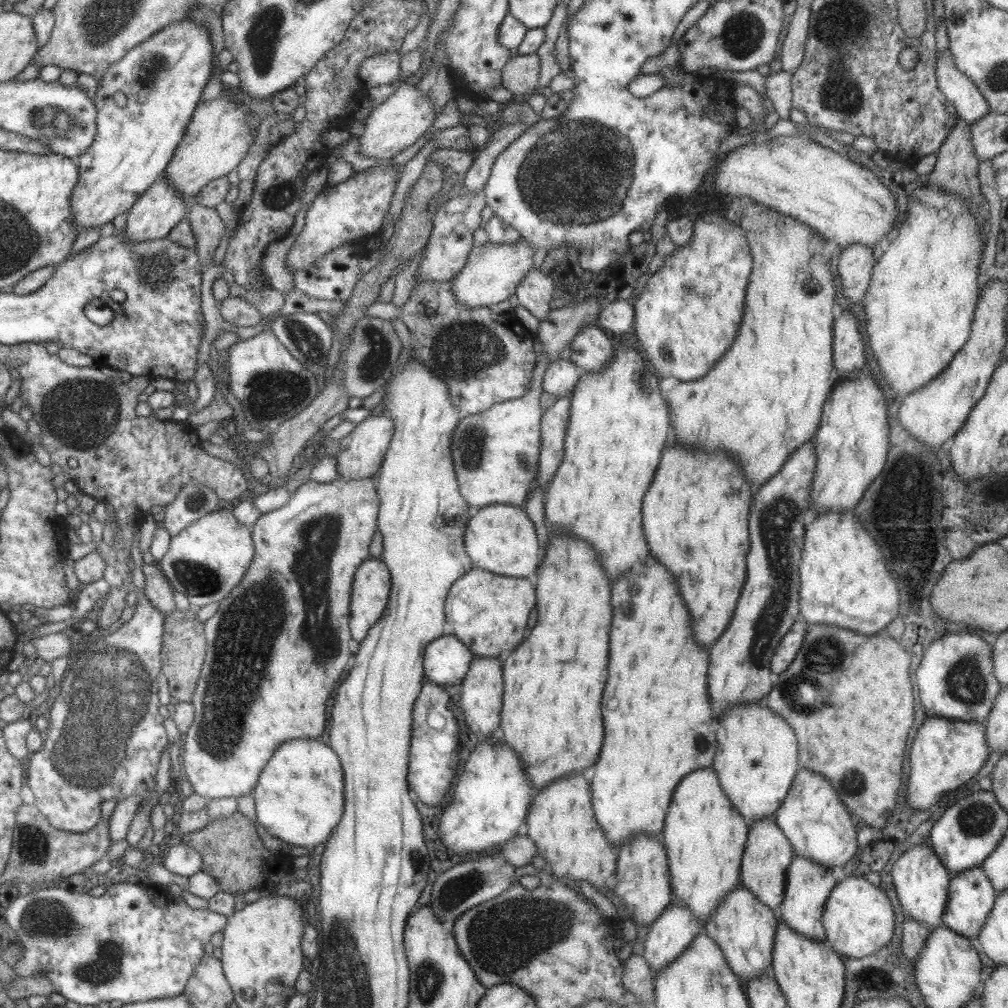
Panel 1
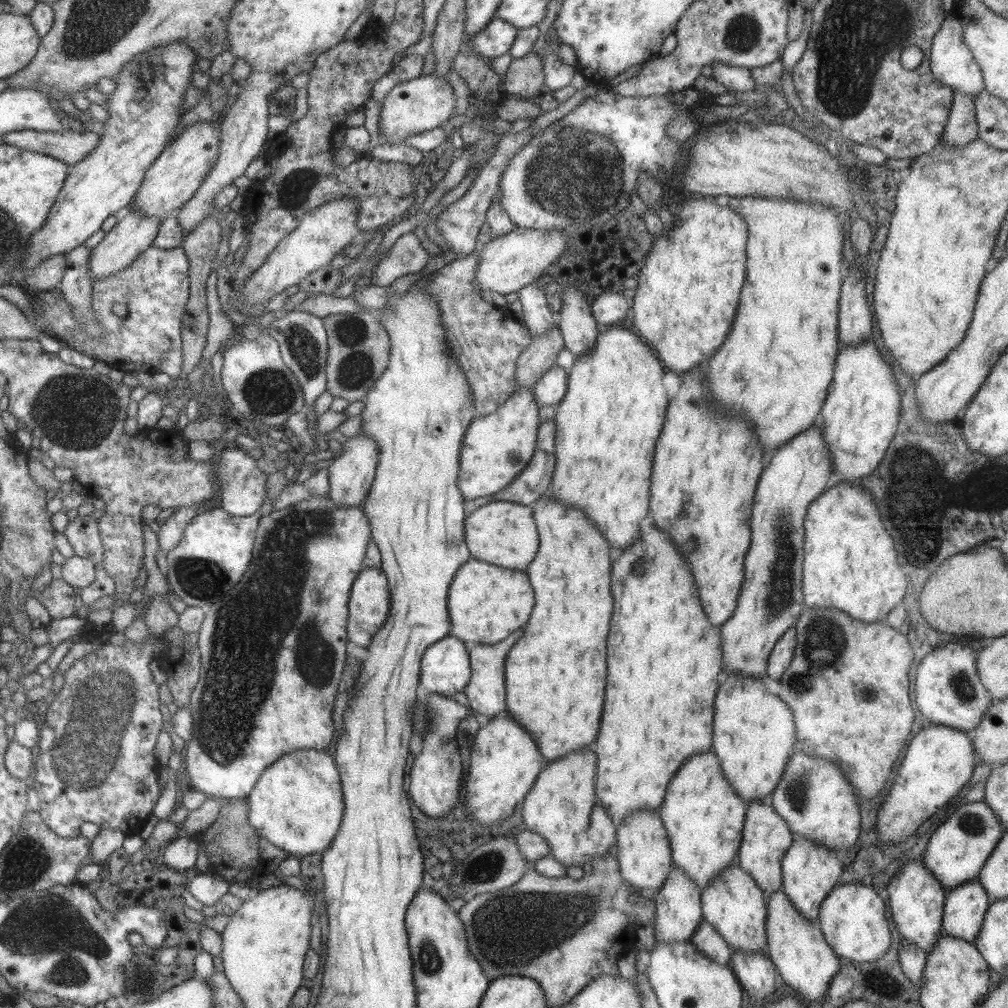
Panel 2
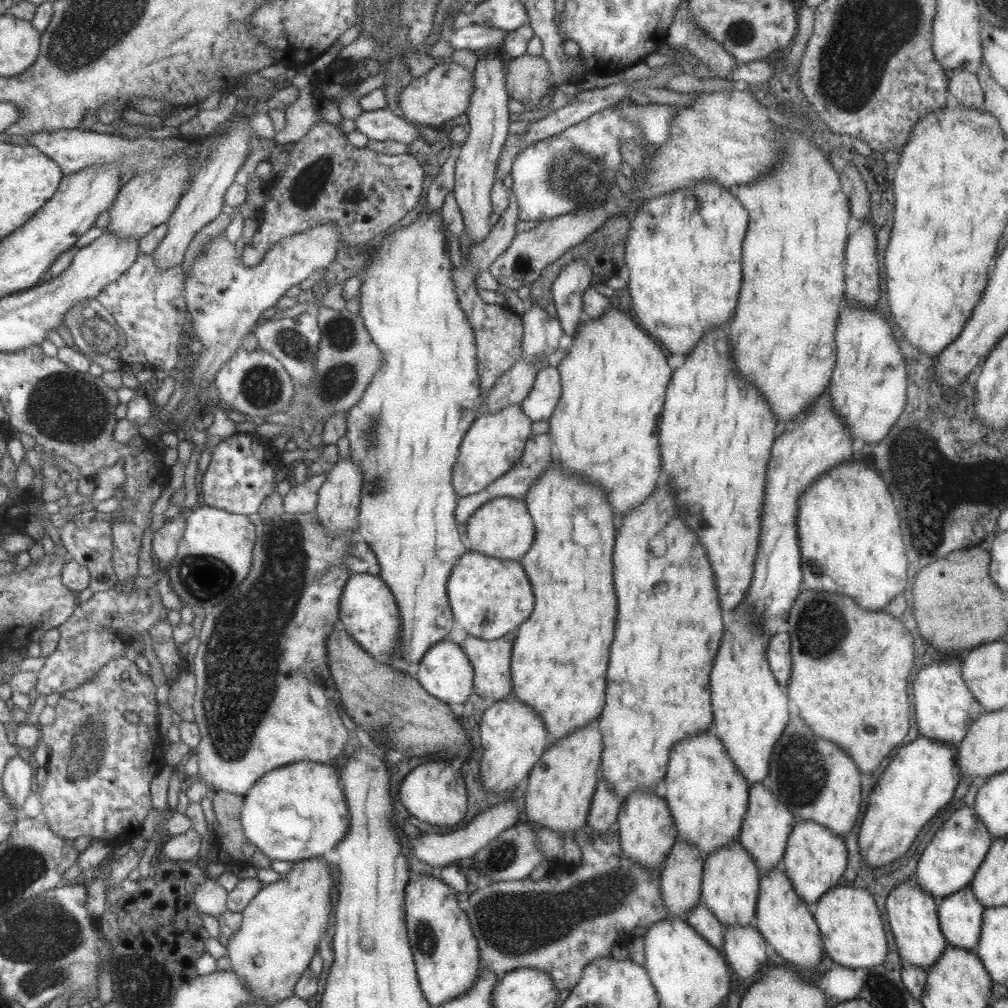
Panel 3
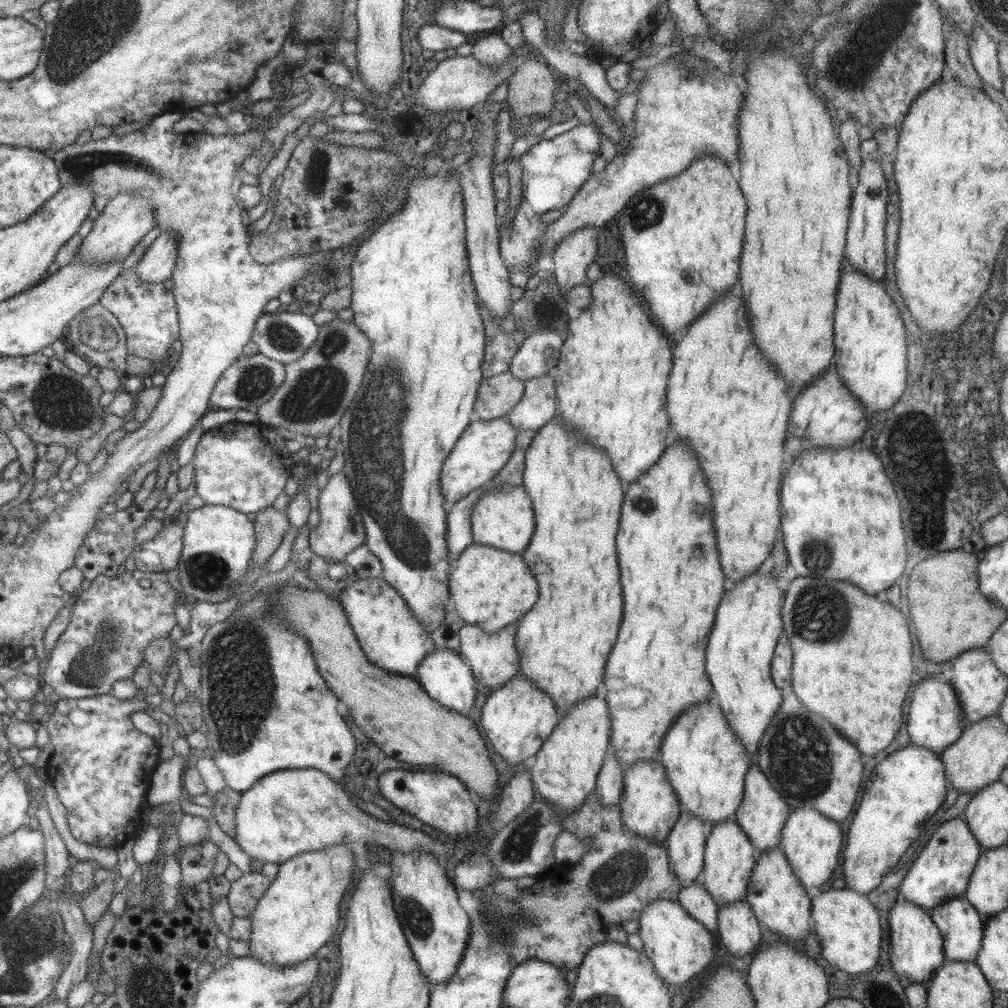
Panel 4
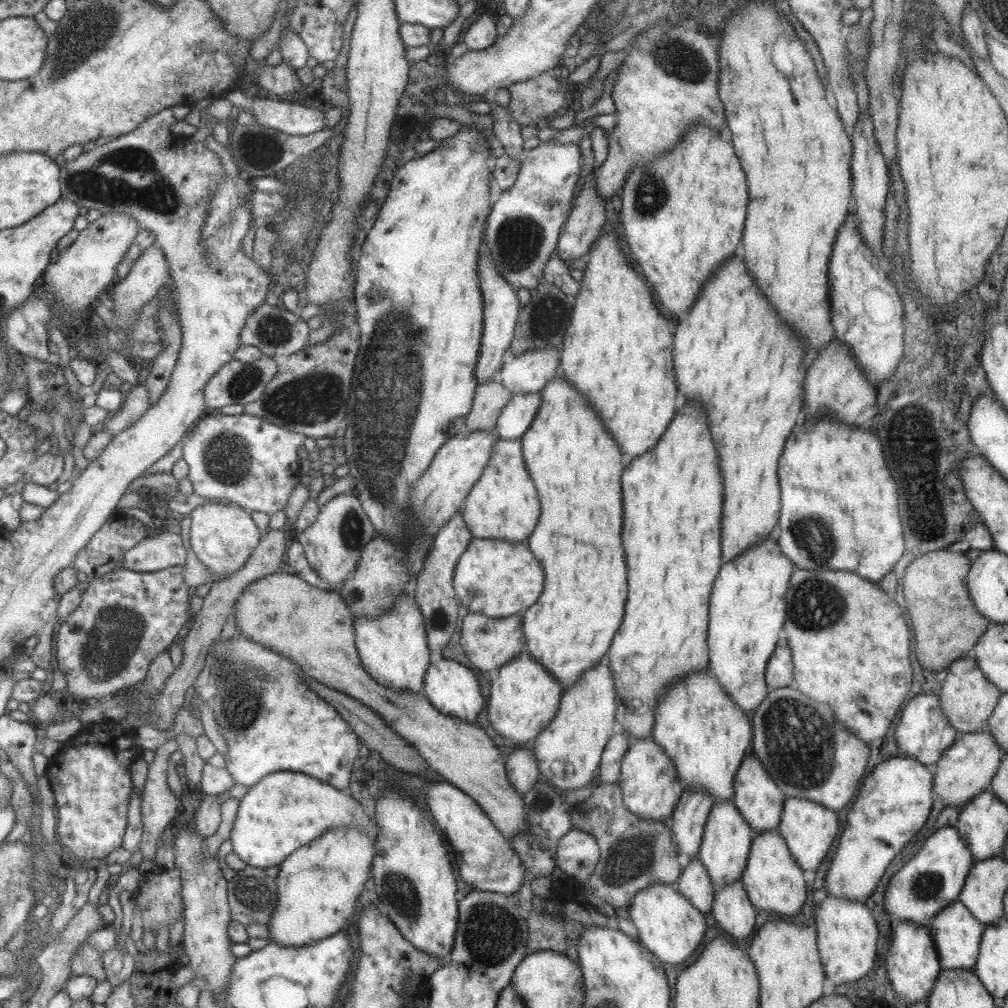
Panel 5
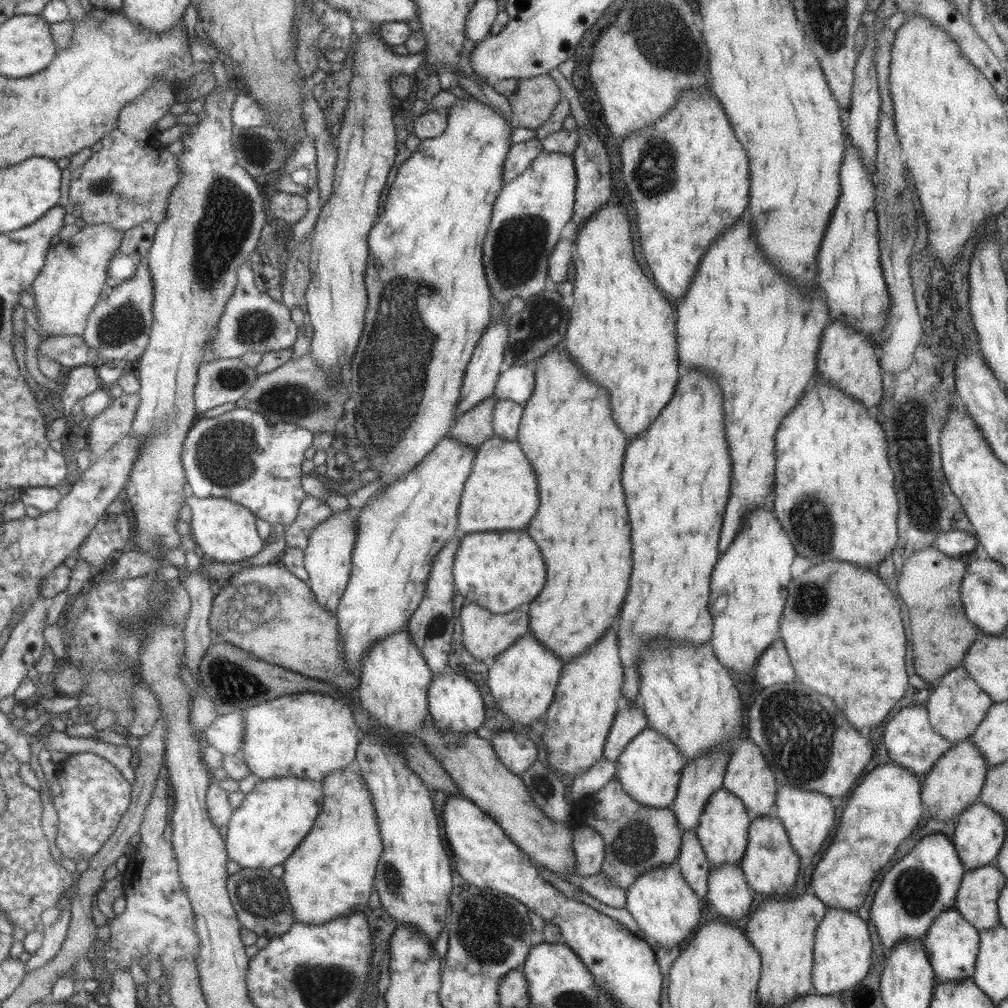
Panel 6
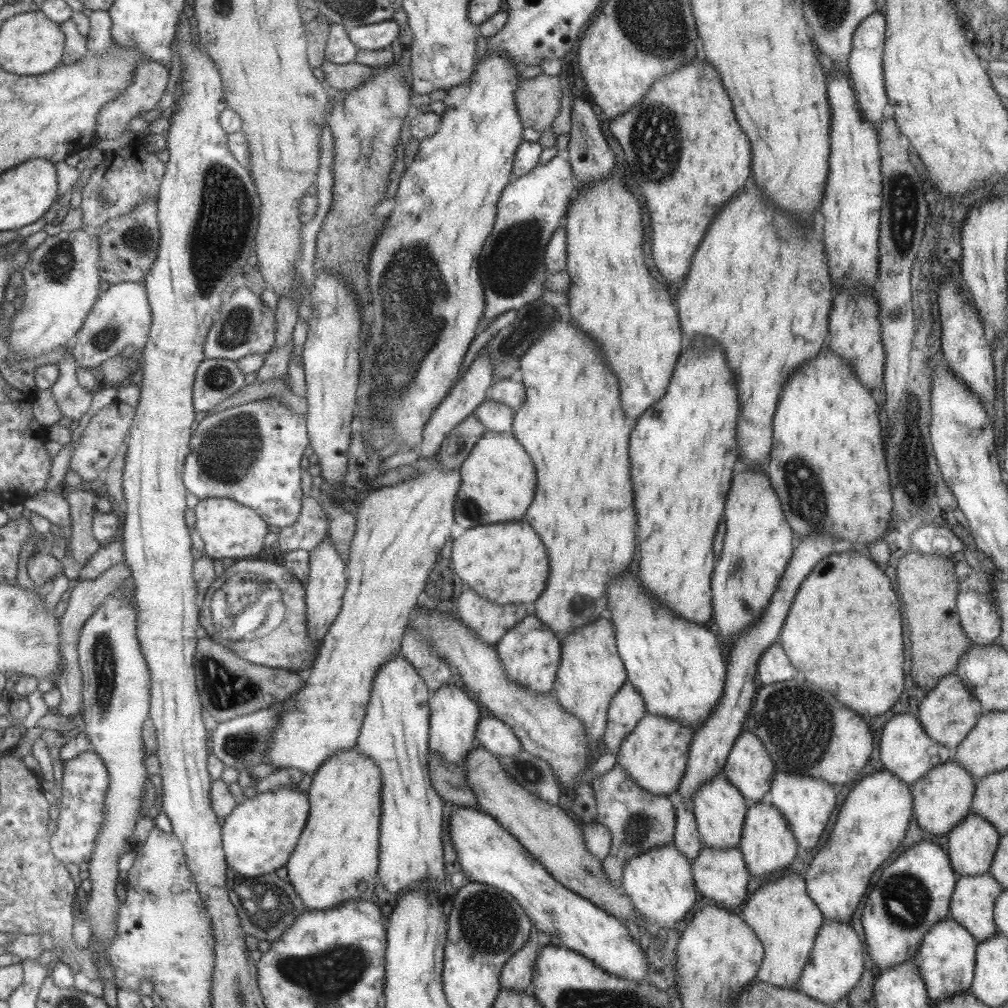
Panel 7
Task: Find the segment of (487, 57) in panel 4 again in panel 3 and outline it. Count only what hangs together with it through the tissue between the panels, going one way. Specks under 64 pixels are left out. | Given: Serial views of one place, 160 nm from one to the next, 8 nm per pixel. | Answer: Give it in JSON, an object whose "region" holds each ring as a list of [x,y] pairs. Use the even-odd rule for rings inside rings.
{"region":[[[487,50],[475,63],[473,75],[473,92],[466,110],[467,136],[459,148],[458,158],[454,164],[453,196],[462,216],[464,232],[471,238],[470,244],[481,242],[492,227],[489,216],[492,213],[490,201],[491,188],[494,184],[495,167],[501,148],[508,136],[509,113],[507,112],[508,94],[506,78],[503,72],[501,55]]]}

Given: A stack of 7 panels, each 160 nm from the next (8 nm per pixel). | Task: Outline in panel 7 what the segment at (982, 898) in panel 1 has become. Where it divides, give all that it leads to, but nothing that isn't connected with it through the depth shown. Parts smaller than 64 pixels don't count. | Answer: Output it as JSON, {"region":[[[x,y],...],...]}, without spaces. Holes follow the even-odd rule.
{"region":[[[946,917],[936,922],[923,935],[917,952],[911,958],[920,979],[925,985],[928,1001],[933,1005],[948,996],[965,992],[974,975],[974,956],[978,941],[952,918]]]}

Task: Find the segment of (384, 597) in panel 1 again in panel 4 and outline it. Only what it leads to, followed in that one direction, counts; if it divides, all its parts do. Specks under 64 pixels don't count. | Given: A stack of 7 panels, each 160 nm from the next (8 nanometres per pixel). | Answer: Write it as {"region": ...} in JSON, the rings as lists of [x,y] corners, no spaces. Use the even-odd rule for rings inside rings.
{"region":[[[377,577],[362,578],[348,584],[339,590],[337,598],[365,659],[387,673],[415,678],[419,663],[428,654],[425,640],[429,633],[415,620],[405,599],[390,584]]]}

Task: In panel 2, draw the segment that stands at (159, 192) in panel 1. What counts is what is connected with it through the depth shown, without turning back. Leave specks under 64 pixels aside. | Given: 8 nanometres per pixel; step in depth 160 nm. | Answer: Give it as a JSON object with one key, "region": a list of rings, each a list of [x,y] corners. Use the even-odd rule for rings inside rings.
{"region":[[[132,208],[119,209],[114,213],[114,216],[117,220],[116,225],[104,234],[102,240],[89,254],[87,265],[89,265],[88,277],[91,281],[96,278],[117,274],[119,271],[127,268],[127,266],[130,266],[131,262],[135,261],[135,258],[141,252],[151,246],[161,222],[158,218],[151,218],[150,216],[146,216],[146,214],[142,214],[142,212],[132,210]]]}

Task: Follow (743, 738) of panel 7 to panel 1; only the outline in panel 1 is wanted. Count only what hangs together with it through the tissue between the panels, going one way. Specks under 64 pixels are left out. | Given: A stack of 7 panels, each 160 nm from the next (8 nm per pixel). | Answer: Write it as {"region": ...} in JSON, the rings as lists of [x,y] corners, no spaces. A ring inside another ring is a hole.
{"region":[[[773,817],[755,819],[748,824],[747,838],[740,860],[740,880],[771,910],[777,910],[784,897],[787,865],[793,858],[794,850],[787,837],[774,823]]]}

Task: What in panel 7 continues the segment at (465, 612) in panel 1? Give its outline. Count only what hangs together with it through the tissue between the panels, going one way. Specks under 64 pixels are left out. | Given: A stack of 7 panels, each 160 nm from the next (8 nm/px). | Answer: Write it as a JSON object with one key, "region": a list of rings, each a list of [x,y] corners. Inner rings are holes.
{"region":[[[523,519],[477,525],[452,540],[452,570],[481,598],[495,606],[535,603],[545,588],[549,558],[539,536]]]}

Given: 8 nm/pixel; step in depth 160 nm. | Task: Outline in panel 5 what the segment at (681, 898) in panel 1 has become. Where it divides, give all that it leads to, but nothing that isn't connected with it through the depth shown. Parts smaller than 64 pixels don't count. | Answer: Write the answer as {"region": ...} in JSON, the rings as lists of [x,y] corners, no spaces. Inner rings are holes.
{"region":[[[708,670],[685,674],[663,689],[656,698],[653,711],[651,739],[673,762],[685,789],[701,789],[715,801],[732,798],[733,777],[741,759],[751,751],[751,724],[749,717],[729,698],[723,687]]]}

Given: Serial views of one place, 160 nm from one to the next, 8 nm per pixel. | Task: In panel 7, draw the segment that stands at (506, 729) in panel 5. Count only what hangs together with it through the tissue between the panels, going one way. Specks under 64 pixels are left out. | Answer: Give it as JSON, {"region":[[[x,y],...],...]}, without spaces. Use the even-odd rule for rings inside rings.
{"region":[[[531,613],[509,628],[494,645],[501,668],[513,682],[534,693],[549,693],[553,688],[559,667],[560,637],[547,630],[547,626]]]}

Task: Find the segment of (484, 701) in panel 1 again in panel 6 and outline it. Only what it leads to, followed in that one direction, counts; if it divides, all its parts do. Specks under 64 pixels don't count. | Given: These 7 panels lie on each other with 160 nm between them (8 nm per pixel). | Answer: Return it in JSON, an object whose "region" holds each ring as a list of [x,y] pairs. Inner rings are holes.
{"region":[[[463,602],[463,607],[459,613],[457,624],[462,631],[462,644],[469,654],[483,662],[483,659],[494,658],[501,654],[513,641],[525,634],[529,634],[528,610],[526,607],[511,610],[505,614],[493,614],[473,602]]]}

